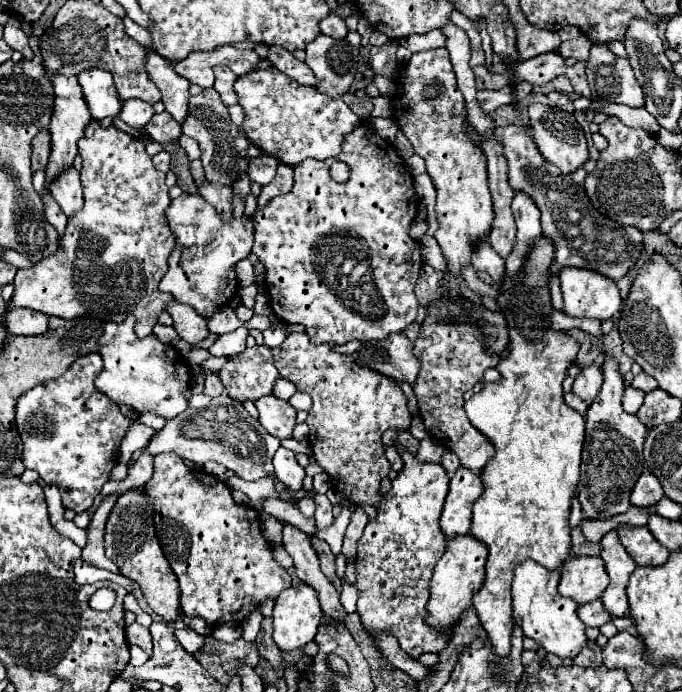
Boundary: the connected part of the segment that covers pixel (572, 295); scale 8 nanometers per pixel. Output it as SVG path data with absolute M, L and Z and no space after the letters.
M561 269L559 279L567 315L605 321L621 311L621 295L613 279L589 269Z

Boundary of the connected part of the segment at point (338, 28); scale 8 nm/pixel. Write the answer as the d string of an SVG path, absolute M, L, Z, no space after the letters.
M329 13L327 17L323 17L319 21L319 29L323 35L329 35L329 37L335 37L335 39L343 39L347 35L347 27L345 27L345 21L335 15L335 13Z

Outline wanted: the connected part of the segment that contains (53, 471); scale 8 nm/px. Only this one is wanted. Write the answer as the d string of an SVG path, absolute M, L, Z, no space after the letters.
M99 353L83 355L67 369L65 375L43 381L41 385L35 385L33 389L25 391L19 397L17 409L15 409L15 425L17 425L19 437L23 441L23 455L21 455L23 465L27 469L37 471L45 485L59 487L63 507L71 509L75 513L91 509L101 487L109 481L111 469L117 465L121 439L125 437L129 425L133 423L119 411L115 401L111 401L107 395L103 395L93 385L93 381L101 373L101 369L103 369L103 359Z

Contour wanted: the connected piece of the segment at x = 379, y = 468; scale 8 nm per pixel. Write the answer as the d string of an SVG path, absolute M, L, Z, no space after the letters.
M289 333L287 339L279 347L273 347L271 351L273 351L273 365L277 367L279 375L295 383L299 391L309 393L313 399L313 407L309 409L307 417L307 425L311 429L309 443L313 445L313 455L317 463L327 471L329 479L333 479L333 487L337 491L341 489L347 495L347 499L353 501L355 505L367 503L377 507L379 501L383 499L379 495L379 481L387 477L387 473L391 471L389 461L385 459L381 435L391 427L409 429L411 425L411 413L407 409L407 399L401 387L393 379L369 367L357 365L357 361L337 353L331 345L313 345L307 333Z

